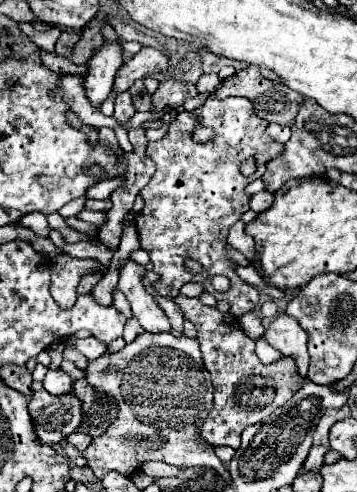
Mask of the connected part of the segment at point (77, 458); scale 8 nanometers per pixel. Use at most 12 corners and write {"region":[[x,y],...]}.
{"region":[[64,445],[66,457],[78,465],[84,467],[84,455],[80,451],[76,451],[72,445]]}

